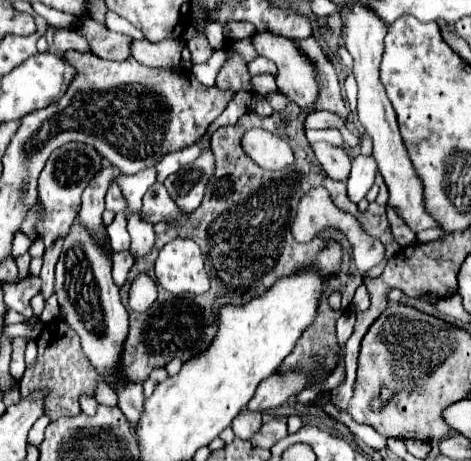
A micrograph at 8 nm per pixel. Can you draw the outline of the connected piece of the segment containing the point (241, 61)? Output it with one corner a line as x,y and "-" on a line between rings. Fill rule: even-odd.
244,38
244,40
236,40
230,42
226,46
226,50
234,50
226,64
222,66
218,78
216,78
216,86
220,88
230,88
230,90
244,90
244,92
254,92
252,88
252,76
248,72
248,56
244,50
256,50
252,44
252,38

